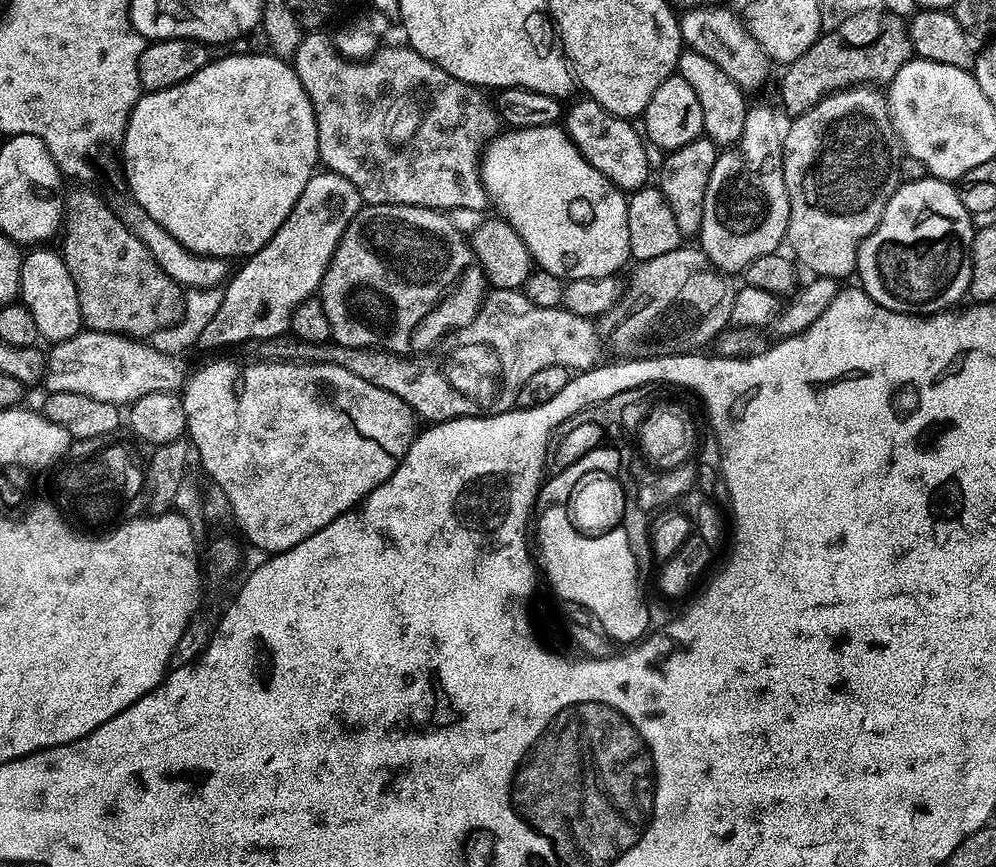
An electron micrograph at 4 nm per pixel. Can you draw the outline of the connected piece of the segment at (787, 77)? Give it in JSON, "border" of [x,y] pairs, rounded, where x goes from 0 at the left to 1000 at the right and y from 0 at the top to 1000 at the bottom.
{"border":[[[885,12],[882,14],[867,14],[867,15],[865,15],[864,18],[859,18],[858,21],[856,21],[855,24],[848,28],[847,31],[845,31],[845,32],[830,33],[830,36],[828,36],[826,39],[824,39],[823,43],[821,43],[821,45],[817,48],[817,53],[813,53],[813,58],[809,58],[809,62],[805,62],[805,67],[801,67],[799,70],[797,70],[797,73],[790,75],[790,77],[788,77],[786,80],[787,89],[785,89],[783,92],[783,120],[784,121],[782,120],[782,123],[785,126],[785,129],[786,129],[785,123],[787,123],[787,129],[789,133],[791,133],[791,136],[798,136],[800,134],[805,133],[805,130],[808,129],[809,127],[813,127],[813,122],[817,122],[819,119],[821,119],[825,114],[825,112],[832,111],[832,108],[834,108],[835,106],[844,106],[845,103],[847,103],[847,101],[854,101],[856,99],[891,99],[891,98],[895,97],[896,91],[898,90],[898,85],[902,85],[902,81],[906,81],[906,76],[908,75],[909,72],[917,68],[918,61],[916,59],[916,50],[914,48],[914,44],[912,43],[911,27],[909,27],[909,24],[907,22],[904,24],[903,21],[900,20],[898,15],[892,14],[892,13],[893,12]]]}

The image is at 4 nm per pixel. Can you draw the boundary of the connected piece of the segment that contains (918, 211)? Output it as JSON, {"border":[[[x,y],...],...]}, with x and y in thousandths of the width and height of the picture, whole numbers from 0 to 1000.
{"border":[[[933,202],[927,203],[924,208],[905,211],[904,218],[896,225],[894,233],[890,233],[890,242],[886,247],[886,256],[882,256],[882,261],[867,276],[865,284],[861,288],[858,317],[860,319],[863,318],[863,323],[861,323],[862,331],[866,332],[868,339],[879,351],[895,360],[914,360],[921,364],[935,364],[936,361],[945,359],[945,356],[952,358],[957,353],[963,352],[960,349],[972,341],[972,331],[976,319],[976,276],[980,272],[980,263],[978,257],[976,258],[976,254],[978,254],[977,246],[972,245],[970,238],[966,238],[966,228],[959,211],[951,208],[941,208],[940,204]]]}

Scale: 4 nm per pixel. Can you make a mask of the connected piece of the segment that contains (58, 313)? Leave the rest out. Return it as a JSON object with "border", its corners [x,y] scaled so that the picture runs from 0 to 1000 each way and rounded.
{"border":[[[36,284],[25,290],[22,302],[22,334],[20,346],[30,358],[34,373],[38,375],[40,392],[49,398],[66,394],[84,378],[82,358],[78,353],[78,334],[74,334],[74,321],[66,311],[66,302],[52,284]]]}

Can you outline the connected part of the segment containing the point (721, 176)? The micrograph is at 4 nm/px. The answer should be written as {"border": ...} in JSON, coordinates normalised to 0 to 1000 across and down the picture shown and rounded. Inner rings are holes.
{"border":[[[756,119],[739,165],[720,179],[717,196],[713,196],[701,285],[728,316],[746,315],[759,298],[778,292],[791,271],[793,228],[787,209],[787,152],[776,125]]]}

